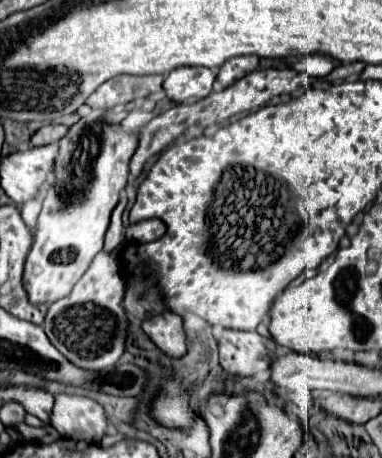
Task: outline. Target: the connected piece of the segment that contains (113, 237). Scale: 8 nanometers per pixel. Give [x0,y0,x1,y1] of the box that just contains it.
[105,191,127,251]

